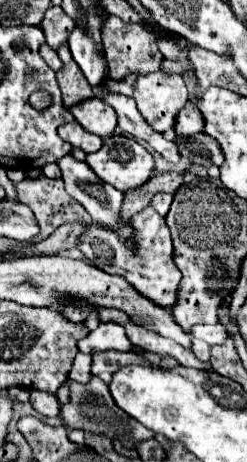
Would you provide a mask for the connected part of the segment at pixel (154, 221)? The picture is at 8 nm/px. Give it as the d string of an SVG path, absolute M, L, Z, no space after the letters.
M144 207L144 211L136 213L130 219L132 225L132 239L136 249L128 249L124 241L112 233L112 229L104 227L90 227L80 243L78 249L84 253L84 257L98 269L114 275L122 275L140 295L150 299L152 303L170 309L172 303L176 303L176 287L180 285L180 269L172 261L172 239L170 229L166 225L166 219L156 213L152 207Z

